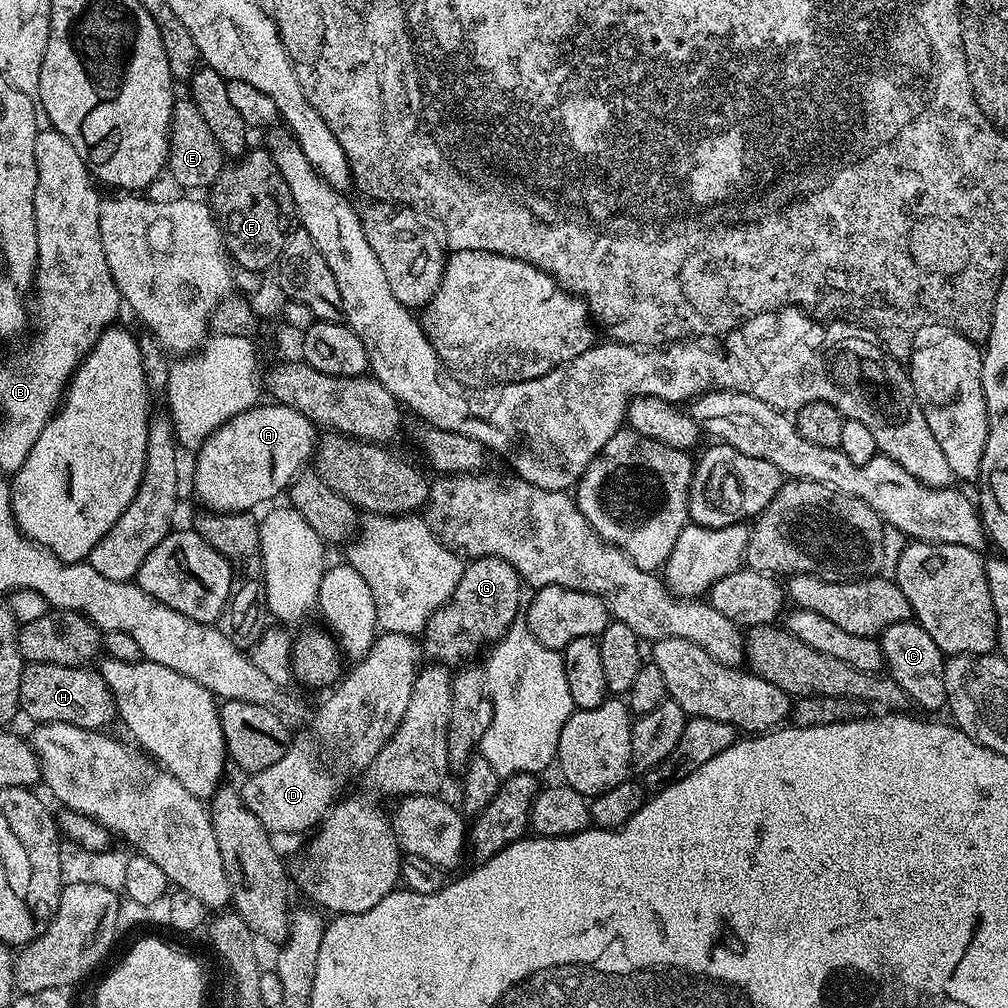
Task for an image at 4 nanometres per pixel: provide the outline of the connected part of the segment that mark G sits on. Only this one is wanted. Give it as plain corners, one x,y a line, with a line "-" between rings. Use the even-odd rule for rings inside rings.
478,556
471,563
465,567
453,596
429,619
423,630
422,652
429,661
445,666
463,665
471,661
468,660
471,656
479,654
483,644
492,646
503,638
516,616
521,615
522,581
514,566
497,556

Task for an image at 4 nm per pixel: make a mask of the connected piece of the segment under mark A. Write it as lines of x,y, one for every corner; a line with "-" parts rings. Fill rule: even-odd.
261,402
255,408
230,418
195,453
192,488
205,509
213,512
247,512
283,493
309,467
318,443
318,428
310,418
285,404

